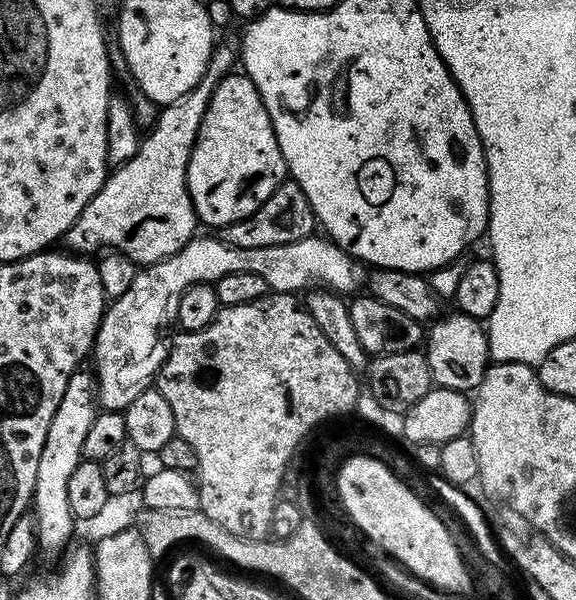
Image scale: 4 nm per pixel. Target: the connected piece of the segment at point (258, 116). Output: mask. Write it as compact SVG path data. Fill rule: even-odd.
M234 72L228 74L221 83L215 88L215 92L211 96L211 100L207 104L207 112L203 116L203 124L197 133L197 139L193 145L193 151L189 157L187 164L187 176L185 183L189 189L189 200L193 205L193 211L197 213L198 223L209 226L218 226L224 228L235 224L239 220L243 220L247 216L251 216L251 212L255 212L267 200L267 196L271 196L271 192L275 192L275 188L279 188L279 184L286 181L287 171L285 169L285 161L283 160L283 152L279 148L279 140L275 136L275 128L271 124L271 116L267 112L267 108L263 104L263 100L259 96L259 88L255 88L255 84L243 72Z

